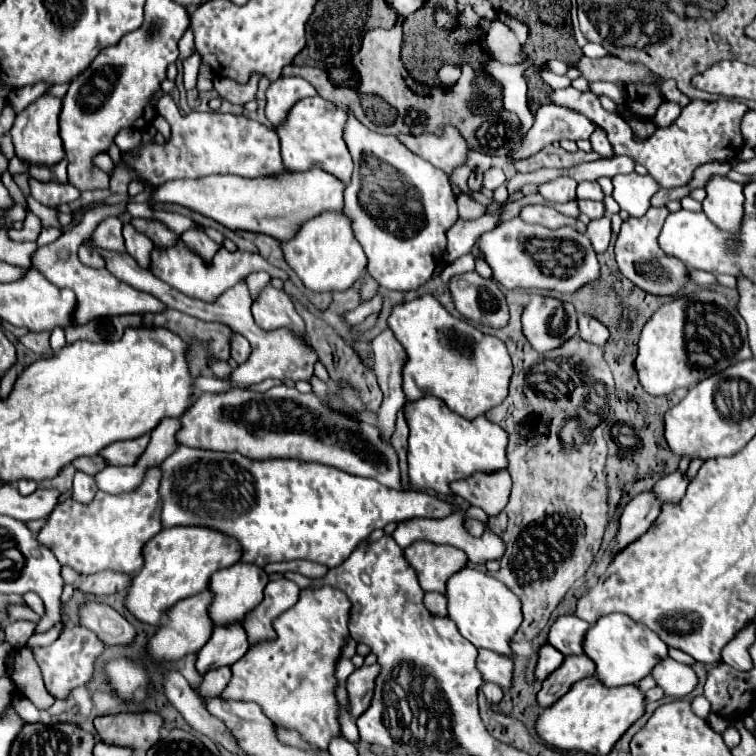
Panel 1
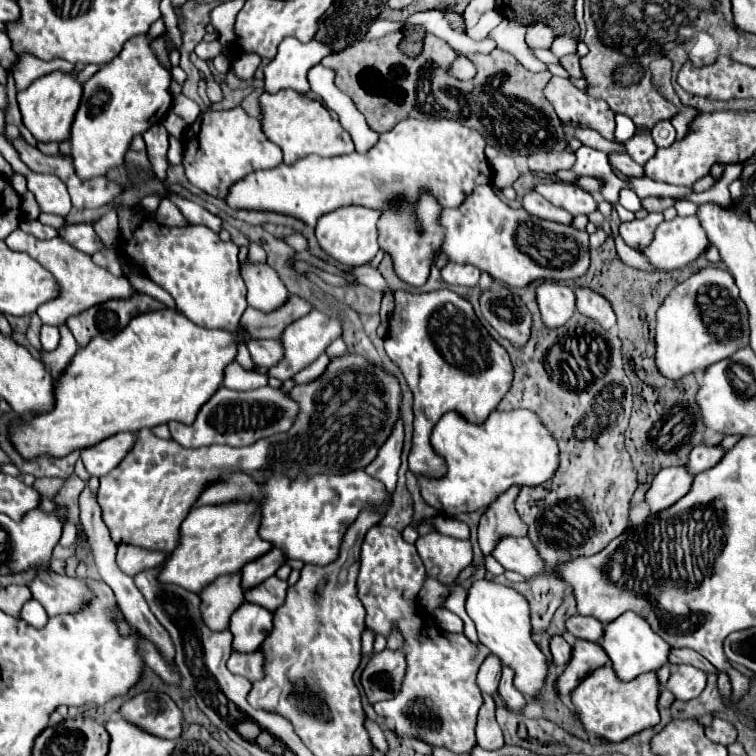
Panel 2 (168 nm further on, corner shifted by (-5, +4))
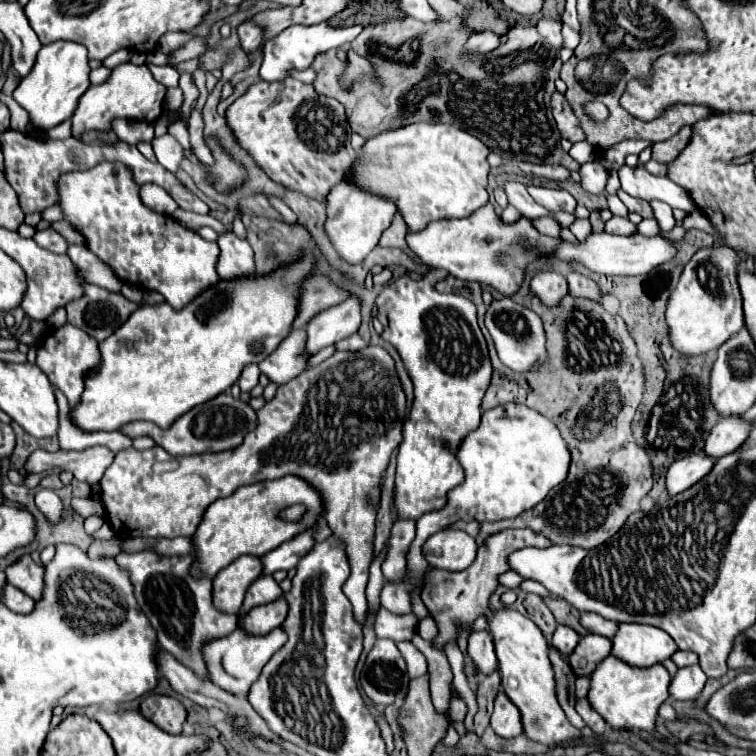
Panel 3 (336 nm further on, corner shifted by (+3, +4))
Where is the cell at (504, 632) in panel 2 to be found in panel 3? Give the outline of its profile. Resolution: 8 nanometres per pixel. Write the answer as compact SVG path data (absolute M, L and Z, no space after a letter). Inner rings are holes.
M492 609L492 613L486 615L486 621L500 663L502 689L512 699L512 703L520 709L524 733L530 739L544 745L554 745L570 737L580 737L580 731L568 723L564 711L556 701L554 673L546 653L548 643L542 631L528 617L520 615L514 609Z

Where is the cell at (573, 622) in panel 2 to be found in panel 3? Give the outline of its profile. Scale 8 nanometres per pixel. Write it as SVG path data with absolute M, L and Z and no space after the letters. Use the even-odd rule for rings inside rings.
M582 613L580 615L580 625L588 631L588 633L596 633L596 635L602 635L602 637L612 637L616 633L616 627L618 623L612 623L596 613Z

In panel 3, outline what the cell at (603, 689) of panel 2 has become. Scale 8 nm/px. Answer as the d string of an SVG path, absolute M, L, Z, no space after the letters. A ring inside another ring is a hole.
M608 655L604 661L598 663L598 667L590 677L588 703L616 731L638 729L646 731L660 742L666 742L656 731L656 717L658 717L658 707L668 697L668 685L670 685L670 675L662 665L636 669L620 663L614 655Z

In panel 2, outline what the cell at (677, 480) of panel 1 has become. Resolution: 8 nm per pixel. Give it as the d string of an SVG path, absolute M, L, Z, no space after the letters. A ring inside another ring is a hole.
M696 445L690 453L690 461L688 461L688 471L698 475L704 469L714 467L722 457L724 457L724 449L720 445Z

